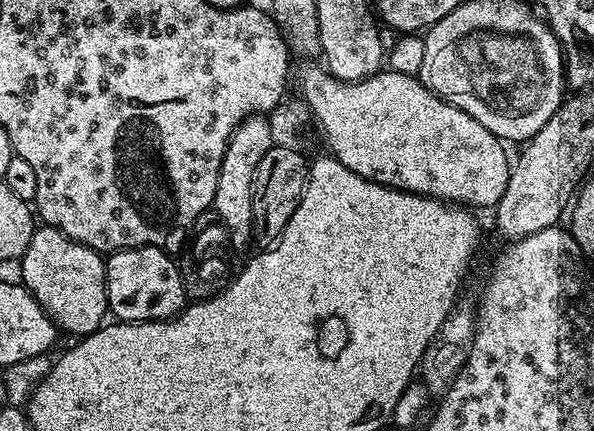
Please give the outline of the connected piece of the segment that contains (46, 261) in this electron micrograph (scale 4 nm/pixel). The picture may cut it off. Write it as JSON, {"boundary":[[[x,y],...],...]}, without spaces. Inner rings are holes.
{"boundary":[[[36,227],[21,258],[21,282],[55,321],[58,329],[82,338],[102,328],[109,316],[107,307],[107,266],[104,257],[89,246],[69,238],[61,230]]]}

